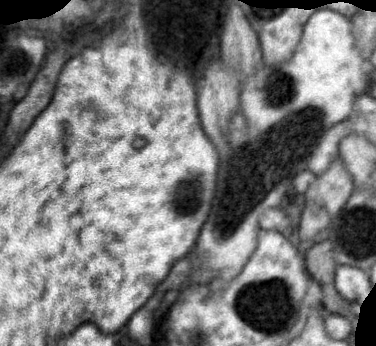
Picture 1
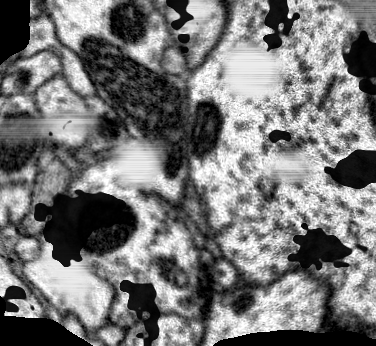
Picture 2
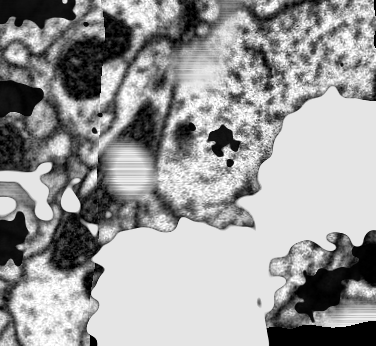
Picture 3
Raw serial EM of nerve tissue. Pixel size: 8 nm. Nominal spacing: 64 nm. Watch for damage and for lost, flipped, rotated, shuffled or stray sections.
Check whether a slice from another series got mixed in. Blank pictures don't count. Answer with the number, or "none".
none

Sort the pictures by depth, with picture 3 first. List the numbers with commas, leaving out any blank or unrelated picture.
3, 1, 2

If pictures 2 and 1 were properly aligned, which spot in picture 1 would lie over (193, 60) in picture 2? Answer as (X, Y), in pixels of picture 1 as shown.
(215, 128)

